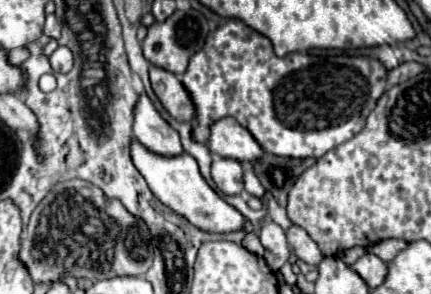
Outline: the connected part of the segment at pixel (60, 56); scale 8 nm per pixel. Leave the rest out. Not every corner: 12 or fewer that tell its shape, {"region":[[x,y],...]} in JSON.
{"region":[[58,47],[50,65],[58,73],[68,73],[74,65],[72,51]]}

